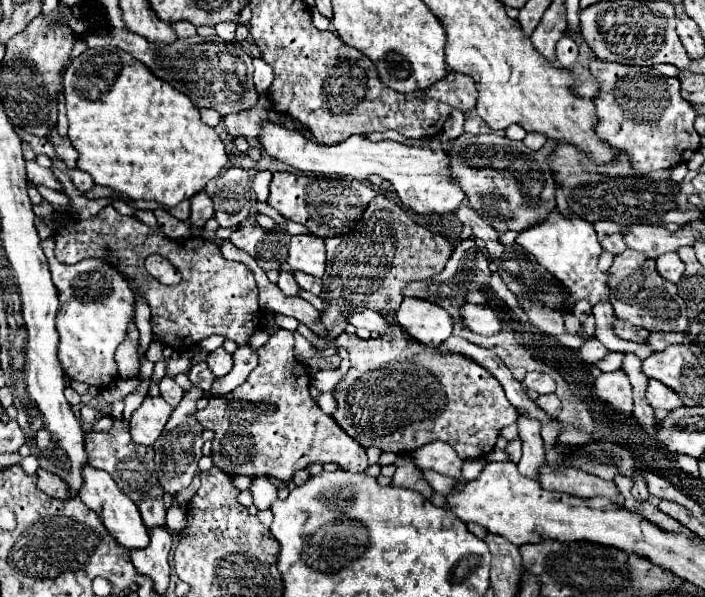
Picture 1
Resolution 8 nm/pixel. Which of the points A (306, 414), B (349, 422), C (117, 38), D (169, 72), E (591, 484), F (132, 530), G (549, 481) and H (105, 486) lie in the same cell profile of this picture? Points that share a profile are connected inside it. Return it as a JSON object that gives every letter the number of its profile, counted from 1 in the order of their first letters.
{"A":1,"B":2,"C":3,"D":3,"E":4,"F":5,"G":4,"H":5}

